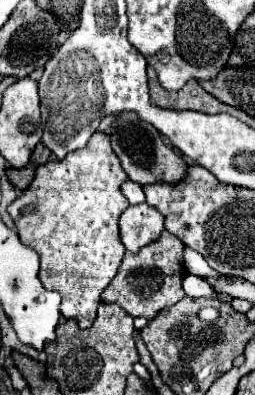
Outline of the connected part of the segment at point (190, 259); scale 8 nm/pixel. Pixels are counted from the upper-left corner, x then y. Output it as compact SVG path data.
M190 248L184 250L184 266L188 270L188 274L194 274L194 276L200 276L200 278L228 278L232 280L232 276L220 276L216 274L216 270L212 270L206 262L206 258Z

